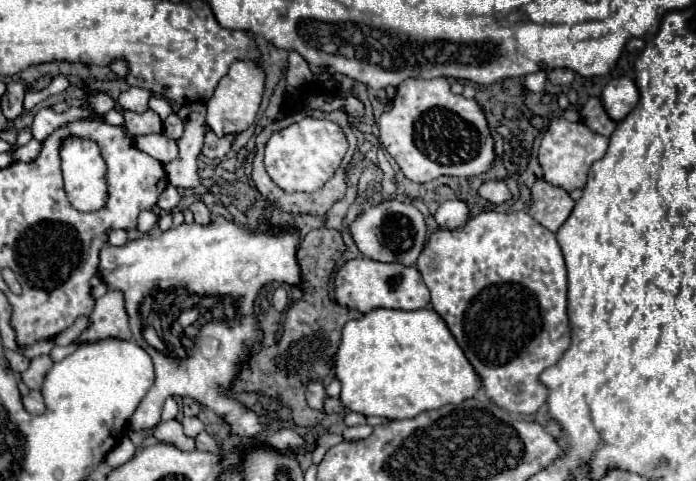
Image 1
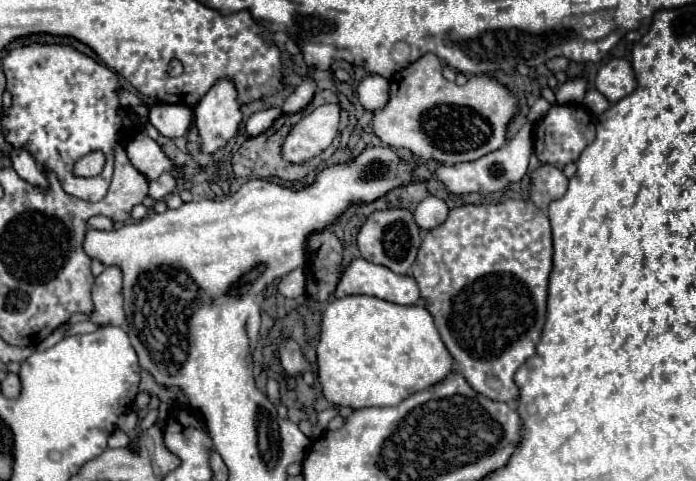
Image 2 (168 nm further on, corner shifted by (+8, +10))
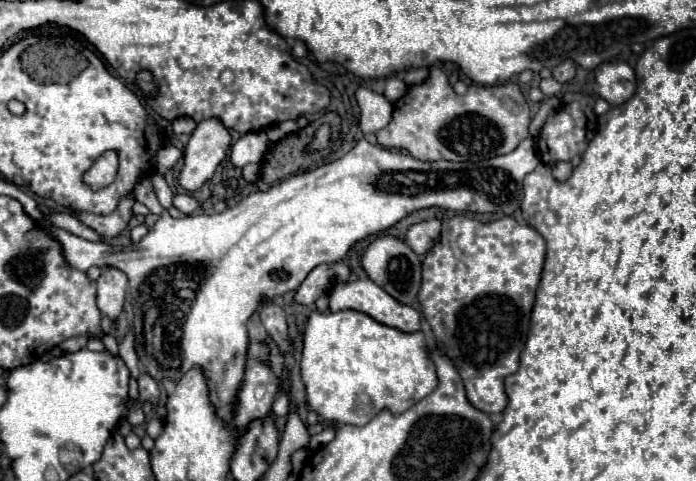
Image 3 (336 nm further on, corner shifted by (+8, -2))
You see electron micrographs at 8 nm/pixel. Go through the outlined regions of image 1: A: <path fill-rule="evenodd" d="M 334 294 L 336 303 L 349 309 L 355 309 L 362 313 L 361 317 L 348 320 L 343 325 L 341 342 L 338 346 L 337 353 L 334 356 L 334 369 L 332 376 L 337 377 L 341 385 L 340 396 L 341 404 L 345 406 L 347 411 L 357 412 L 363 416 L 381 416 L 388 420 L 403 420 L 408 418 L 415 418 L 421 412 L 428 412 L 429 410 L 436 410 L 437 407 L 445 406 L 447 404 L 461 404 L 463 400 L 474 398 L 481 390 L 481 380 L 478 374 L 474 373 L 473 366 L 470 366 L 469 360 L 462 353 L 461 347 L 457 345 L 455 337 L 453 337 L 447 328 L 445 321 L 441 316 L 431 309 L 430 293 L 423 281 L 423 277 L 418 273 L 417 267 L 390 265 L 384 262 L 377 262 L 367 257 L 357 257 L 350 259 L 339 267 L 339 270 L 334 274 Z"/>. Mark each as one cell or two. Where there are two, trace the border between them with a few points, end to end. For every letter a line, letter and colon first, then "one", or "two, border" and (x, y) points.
A: two, border (428, 307), (411, 310), (375, 307), (362, 314)

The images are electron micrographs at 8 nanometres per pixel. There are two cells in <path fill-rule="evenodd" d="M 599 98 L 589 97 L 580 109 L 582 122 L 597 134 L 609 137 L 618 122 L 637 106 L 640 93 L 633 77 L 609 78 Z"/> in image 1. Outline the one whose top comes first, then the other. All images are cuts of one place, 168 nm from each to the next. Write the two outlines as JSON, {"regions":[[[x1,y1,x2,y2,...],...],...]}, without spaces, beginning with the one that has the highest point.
{"regions":[[[619,76,609,78,602,90,600,100,606,110,606,114,615,122,621,122,626,114,633,110,639,102,640,93,633,77]],[[589,97,583,107,580,109,582,116,582,122,587,125,587,127,592,130,592,132,597,132,597,134,609,137,613,133,615,127,618,126,618,122,613,121,602,105,602,100,599,98]]]}

